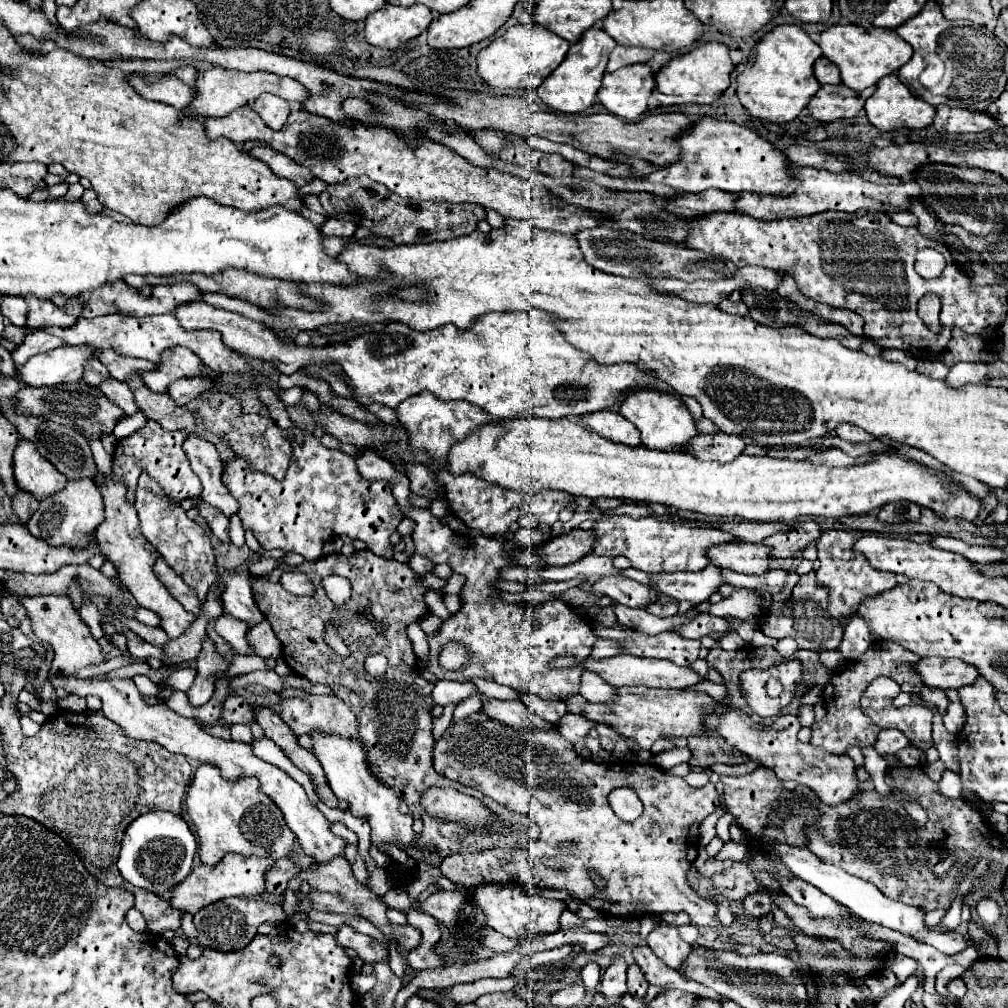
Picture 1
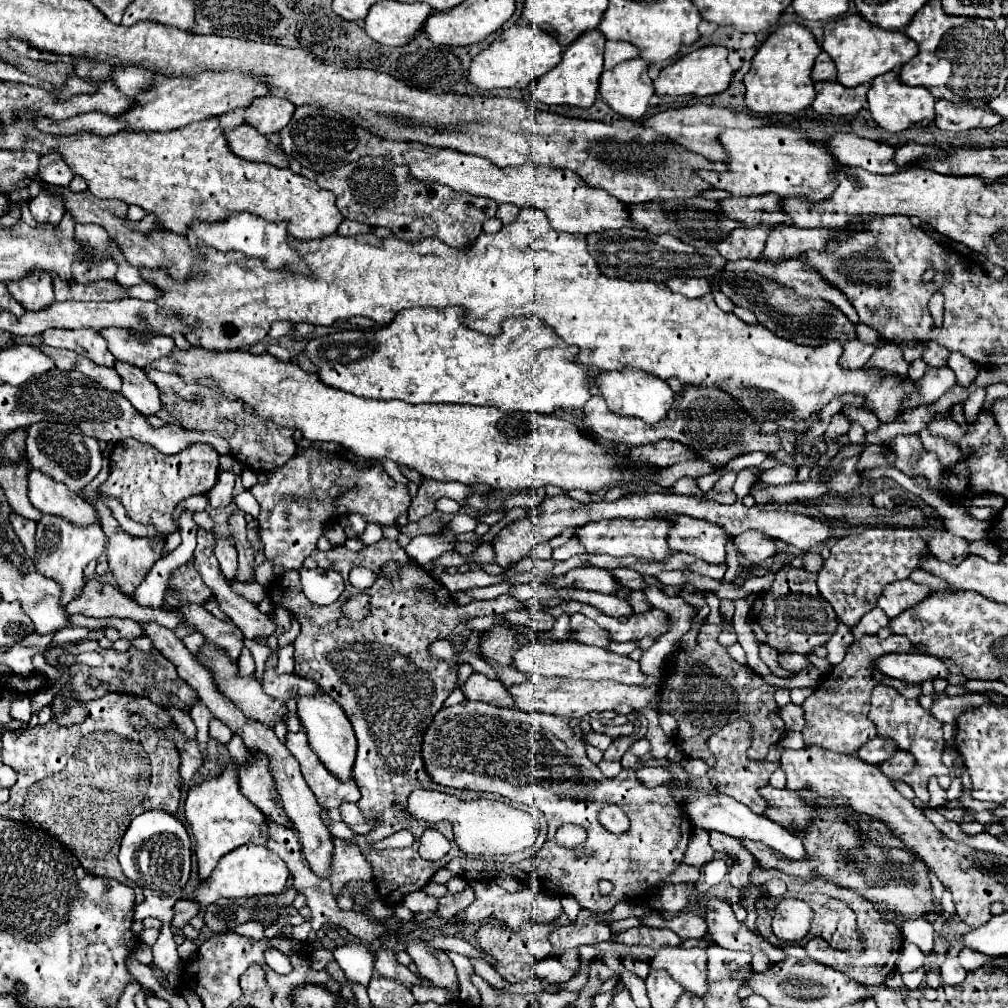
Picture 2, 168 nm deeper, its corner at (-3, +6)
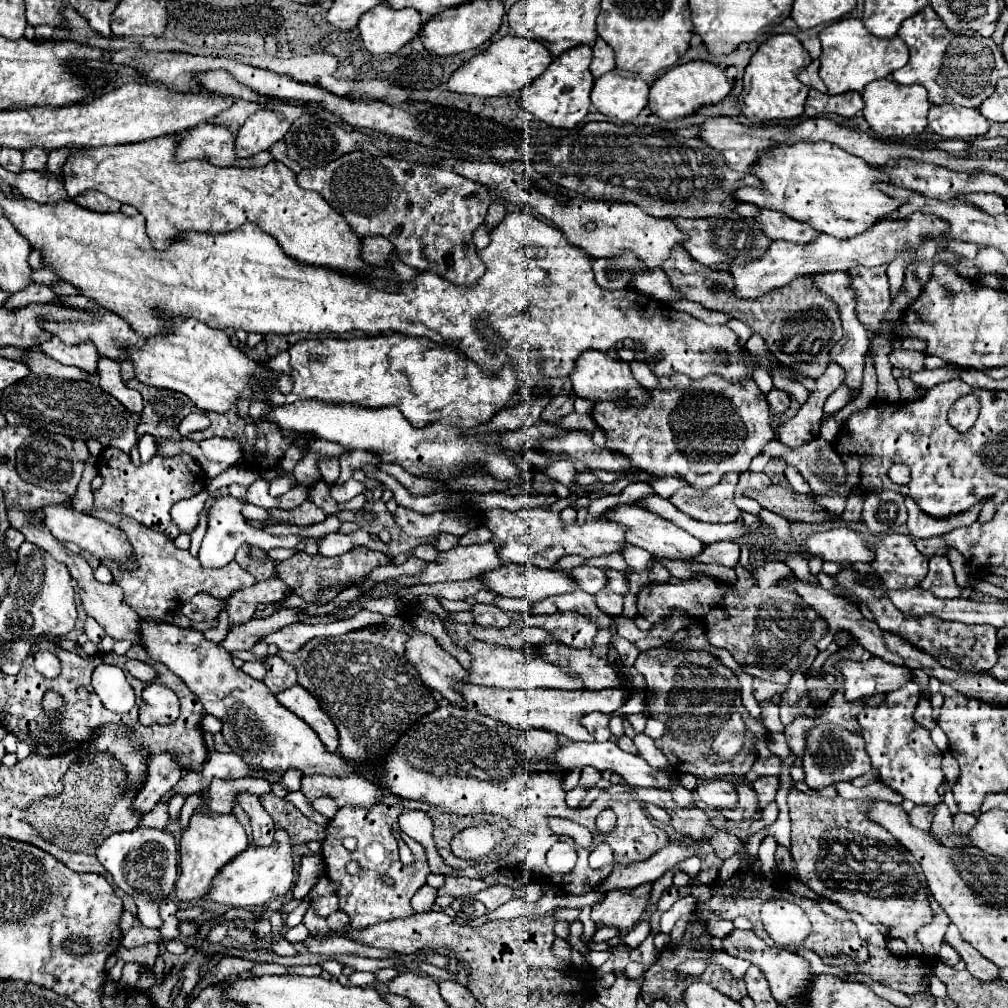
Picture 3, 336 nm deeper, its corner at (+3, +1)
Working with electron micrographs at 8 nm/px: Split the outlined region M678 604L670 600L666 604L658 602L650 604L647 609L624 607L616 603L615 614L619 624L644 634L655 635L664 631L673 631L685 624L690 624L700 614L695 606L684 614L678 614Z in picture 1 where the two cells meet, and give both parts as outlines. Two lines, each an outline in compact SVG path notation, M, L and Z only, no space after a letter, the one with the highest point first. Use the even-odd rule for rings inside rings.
M670 600L666 604L661 604L658 602L650 604L649 607L647 607L647 611L655 616L660 616L661 618L664 617L673 617L678 612L678 604L674 600Z
M616 603L615 614L619 624L631 628L631 630L644 632L644 634L655 635L690 624L700 612L693 606L691 610L687 610L684 614L677 613L673 617L661 618L651 614L646 609L624 607L624 605Z

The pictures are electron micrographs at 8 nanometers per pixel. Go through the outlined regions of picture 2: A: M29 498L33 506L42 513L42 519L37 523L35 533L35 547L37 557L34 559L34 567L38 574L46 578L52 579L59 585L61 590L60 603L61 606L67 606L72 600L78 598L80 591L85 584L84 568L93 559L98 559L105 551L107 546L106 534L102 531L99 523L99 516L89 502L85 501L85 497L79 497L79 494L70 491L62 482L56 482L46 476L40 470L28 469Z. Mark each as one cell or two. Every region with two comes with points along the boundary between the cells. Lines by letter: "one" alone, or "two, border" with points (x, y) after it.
A: two, border (42, 515), (51, 514), (62, 517), (78, 526), (98, 523)

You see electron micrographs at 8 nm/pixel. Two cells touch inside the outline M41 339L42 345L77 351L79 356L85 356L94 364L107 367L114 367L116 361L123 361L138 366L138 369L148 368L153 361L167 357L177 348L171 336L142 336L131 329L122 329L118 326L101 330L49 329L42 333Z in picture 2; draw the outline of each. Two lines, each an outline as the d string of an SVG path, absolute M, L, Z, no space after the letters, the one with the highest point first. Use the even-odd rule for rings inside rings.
M110 326L97 332L105 338L108 351L117 361L138 366L138 369L148 368L153 361L167 357L177 348L171 336L142 336L131 329L118 326Z
M49 329L41 335L42 345L77 351L94 364L114 367L116 358L108 351L105 338L94 329Z

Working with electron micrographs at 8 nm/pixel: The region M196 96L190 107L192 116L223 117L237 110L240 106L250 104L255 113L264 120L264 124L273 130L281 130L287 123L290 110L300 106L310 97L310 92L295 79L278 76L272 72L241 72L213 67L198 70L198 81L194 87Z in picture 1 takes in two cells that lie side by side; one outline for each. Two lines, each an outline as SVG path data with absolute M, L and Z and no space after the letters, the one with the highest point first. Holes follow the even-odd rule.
M213 67L207 70L198 70L198 81L194 87L196 96L190 107L192 116L223 117L237 110L240 106L250 104L264 93L274 94L290 104L300 106L310 97L310 92L295 79L288 76L278 76L272 72L255 71L241 72Z
M264 93L252 102L252 108L264 124L273 130L281 130L287 123L287 117L293 105L288 100L282 100L274 94Z

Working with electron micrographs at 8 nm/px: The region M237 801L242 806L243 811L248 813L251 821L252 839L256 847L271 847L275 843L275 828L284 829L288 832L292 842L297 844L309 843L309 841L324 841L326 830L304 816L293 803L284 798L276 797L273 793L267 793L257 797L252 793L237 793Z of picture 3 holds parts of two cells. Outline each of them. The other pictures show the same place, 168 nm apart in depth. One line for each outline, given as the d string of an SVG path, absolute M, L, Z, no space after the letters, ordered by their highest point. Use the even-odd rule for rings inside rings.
M248 792L237 793L237 801L251 821L252 839L256 847L271 847L275 843L275 824L259 797Z
M273 793L259 796L259 799L274 820L275 828L288 832L292 842L297 844L309 841L324 841L326 830L304 816L293 803L284 798L276 797Z

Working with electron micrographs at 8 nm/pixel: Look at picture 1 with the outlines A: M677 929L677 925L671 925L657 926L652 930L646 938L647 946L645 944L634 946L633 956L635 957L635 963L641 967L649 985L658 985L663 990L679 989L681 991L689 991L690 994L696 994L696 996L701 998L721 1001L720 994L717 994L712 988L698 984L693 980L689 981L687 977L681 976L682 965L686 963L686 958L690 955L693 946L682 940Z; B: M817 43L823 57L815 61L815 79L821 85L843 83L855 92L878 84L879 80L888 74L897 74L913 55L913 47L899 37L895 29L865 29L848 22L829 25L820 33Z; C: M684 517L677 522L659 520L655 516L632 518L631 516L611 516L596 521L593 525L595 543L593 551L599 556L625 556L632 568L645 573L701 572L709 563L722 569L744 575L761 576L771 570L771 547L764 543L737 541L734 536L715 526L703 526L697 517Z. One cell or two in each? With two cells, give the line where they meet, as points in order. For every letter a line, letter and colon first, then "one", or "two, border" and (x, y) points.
A: two, border (648, 945), (667, 966), (679, 971)
B: two, border (823, 57), (826, 57), (839, 70), (842, 82)
C: two, border (736, 540), (713, 545), (706, 552), (710, 562)

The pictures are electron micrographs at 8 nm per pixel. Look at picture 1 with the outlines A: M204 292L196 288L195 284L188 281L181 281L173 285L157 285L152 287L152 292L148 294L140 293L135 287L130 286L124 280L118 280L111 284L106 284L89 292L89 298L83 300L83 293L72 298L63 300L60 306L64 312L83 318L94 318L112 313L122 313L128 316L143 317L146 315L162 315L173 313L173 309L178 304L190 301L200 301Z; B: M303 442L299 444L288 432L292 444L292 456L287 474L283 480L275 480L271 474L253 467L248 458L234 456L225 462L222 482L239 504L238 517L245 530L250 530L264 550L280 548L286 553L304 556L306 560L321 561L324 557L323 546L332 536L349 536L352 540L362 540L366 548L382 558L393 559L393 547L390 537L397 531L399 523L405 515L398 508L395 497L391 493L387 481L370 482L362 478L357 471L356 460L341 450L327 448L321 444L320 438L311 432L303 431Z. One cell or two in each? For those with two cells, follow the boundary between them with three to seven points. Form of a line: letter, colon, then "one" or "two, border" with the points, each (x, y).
A: one
B: one

